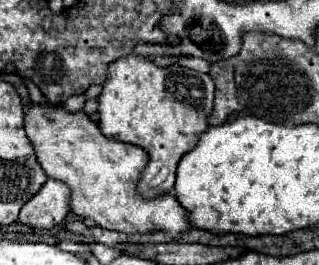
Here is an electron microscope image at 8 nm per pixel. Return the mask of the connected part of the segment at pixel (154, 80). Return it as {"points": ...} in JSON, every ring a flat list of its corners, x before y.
{"points":[[137,54,111,64,99,96,99,128,107,138,141,146,149,154,149,164,137,184,137,192,143,198,151,200,173,190,181,156,193,150,199,136,209,128,207,118,213,112,213,90,209,74,181,68,179,64,165,70]]}

